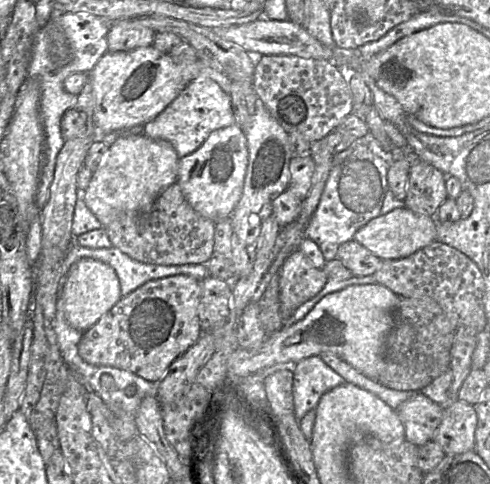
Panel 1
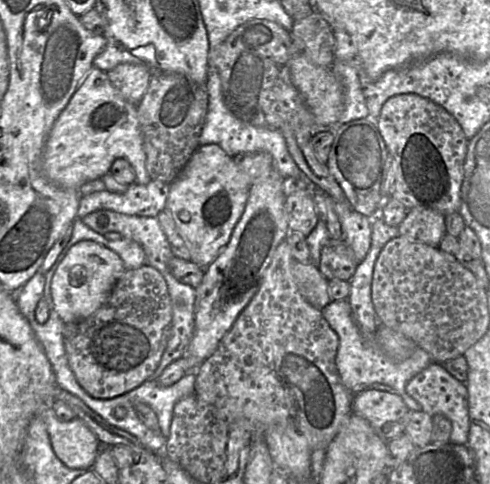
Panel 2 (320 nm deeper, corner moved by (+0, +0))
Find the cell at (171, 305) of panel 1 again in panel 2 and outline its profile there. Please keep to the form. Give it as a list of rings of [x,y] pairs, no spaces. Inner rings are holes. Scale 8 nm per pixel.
[[[151,266],[126,269],[109,299],[92,315],[77,323],[64,324],[64,345],[68,364],[79,385],[92,397],[112,399],[136,389],[157,369],[170,338],[172,304],[167,283]]]

